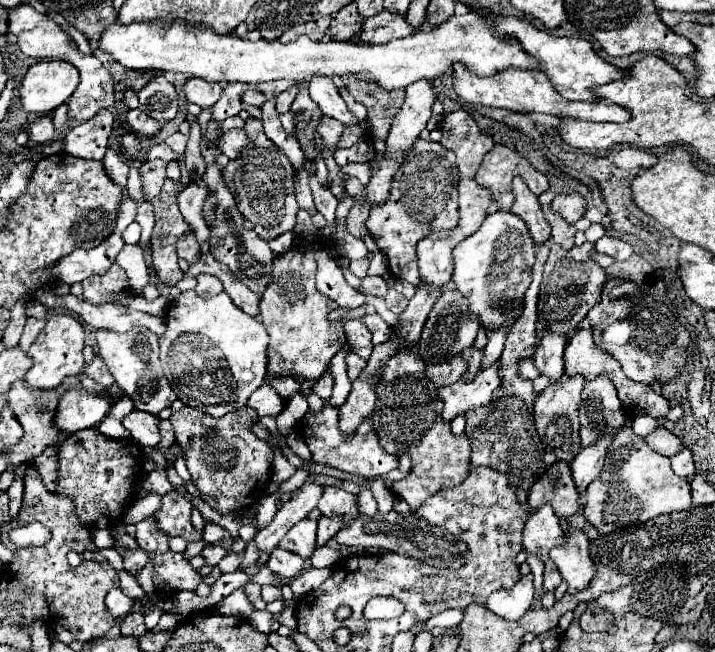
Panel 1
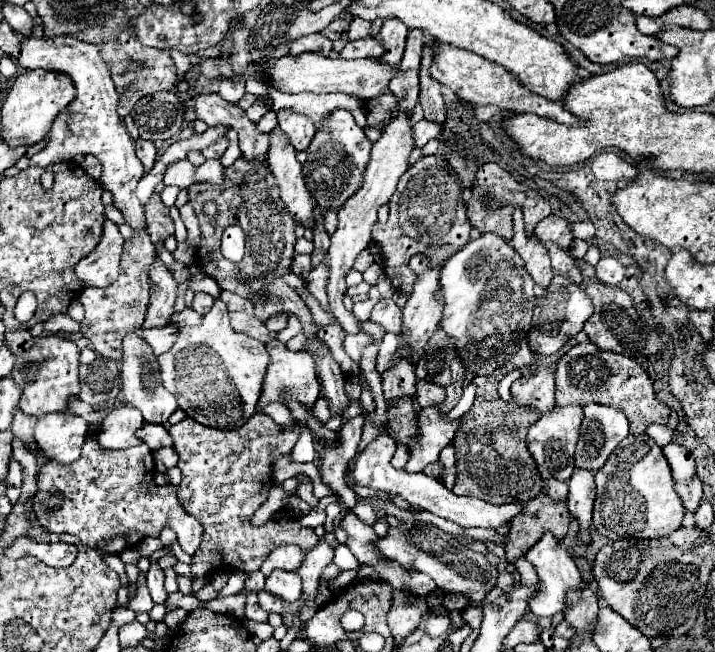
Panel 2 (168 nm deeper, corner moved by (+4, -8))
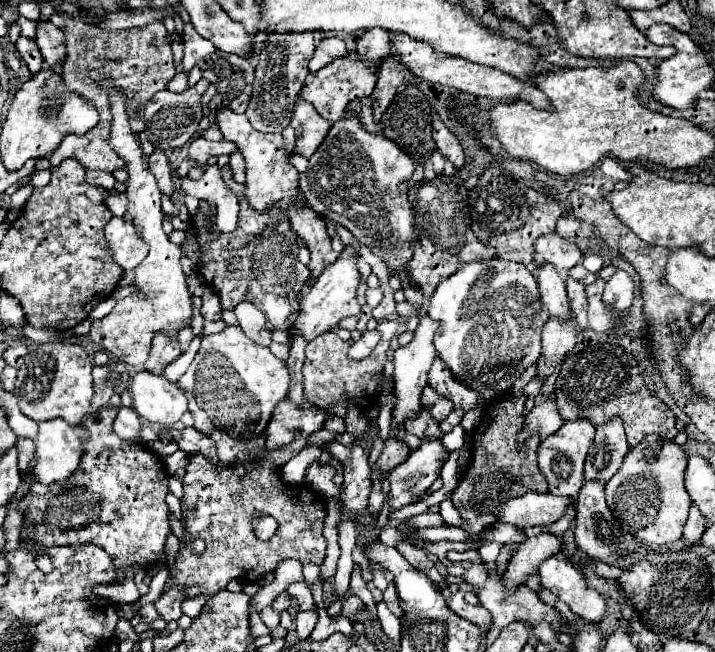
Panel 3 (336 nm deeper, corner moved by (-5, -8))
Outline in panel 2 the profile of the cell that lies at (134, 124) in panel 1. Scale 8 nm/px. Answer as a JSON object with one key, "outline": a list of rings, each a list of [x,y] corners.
{"outline":[[[138,138],[136,140],[136,154],[138,154],[138,158],[140,158],[140,162],[144,164],[146,170],[150,170],[154,166],[154,160],[156,160],[156,146],[154,146],[154,142]]]}

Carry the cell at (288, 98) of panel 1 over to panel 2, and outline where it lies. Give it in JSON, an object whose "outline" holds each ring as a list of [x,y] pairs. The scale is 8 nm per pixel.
{"outline":[[[286,108],[278,110],[276,116],[278,116],[278,126],[288,134],[290,144],[296,150],[306,150],[310,140],[314,138],[314,124],[310,122],[310,118]]]}

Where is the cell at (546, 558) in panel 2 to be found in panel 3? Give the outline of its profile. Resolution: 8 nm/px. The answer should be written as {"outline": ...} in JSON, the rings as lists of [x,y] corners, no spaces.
{"outline":[[[551,556],[541,562],[539,576],[543,588],[551,590],[559,600],[563,600],[573,614],[577,614],[585,622],[599,624],[603,620],[605,600],[599,592],[587,588],[585,578],[577,566]]]}

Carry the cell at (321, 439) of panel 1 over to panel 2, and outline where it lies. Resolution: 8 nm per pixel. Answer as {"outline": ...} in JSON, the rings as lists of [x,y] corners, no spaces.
{"outline":[[[378,434],[374,442],[370,442],[366,446],[366,450],[362,450],[360,454],[356,454],[352,468],[346,468],[346,474],[358,484],[358,486],[370,486],[374,490],[384,490],[388,494],[398,494],[402,496],[406,502],[420,506],[420,510],[428,510],[436,516],[442,516],[450,522],[456,522],[462,528],[498,528],[506,522],[510,522],[518,510],[522,510],[522,504],[502,504],[502,506],[494,506],[488,504],[480,498],[464,498],[464,496],[456,496],[452,494],[452,490],[446,490],[446,486],[442,482],[438,482],[436,478],[430,478],[426,474],[410,474],[406,470],[396,470],[390,460],[392,454],[396,450],[394,440],[388,434]]]}

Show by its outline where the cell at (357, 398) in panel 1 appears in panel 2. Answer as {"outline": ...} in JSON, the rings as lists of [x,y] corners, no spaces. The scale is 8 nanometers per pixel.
{"outline":[[[356,416],[344,422],[342,428],[338,430],[338,442],[332,444],[332,448],[326,448],[324,456],[320,458],[320,466],[318,466],[322,482],[340,496],[346,508],[354,508],[354,504],[358,502],[356,492],[344,480],[344,470],[346,470],[348,460],[354,458],[358,452],[358,442],[362,438],[362,426],[364,426],[362,416]]]}

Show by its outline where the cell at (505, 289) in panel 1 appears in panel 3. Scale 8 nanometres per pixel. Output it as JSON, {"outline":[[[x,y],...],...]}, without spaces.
{"outline":[[[493,258],[489,262],[471,262],[463,266],[459,274],[453,274],[437,286],[429,300],[427,314],[439,322],[433,338],[437,356],[461,384],[475,390],[485,398],[485,402],[505,396],[511,390],[515,378],[519,378],[527,366],[535,364],[541,354],[541,328],[545,324],[543,306],[539,302],[537,282],[525,266],[501,258]]]}

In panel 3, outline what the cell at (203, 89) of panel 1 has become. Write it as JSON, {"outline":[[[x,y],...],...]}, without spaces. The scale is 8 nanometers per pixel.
{"outline":[[[223,108],[217,112],[217,126],[223,132],[223,138],[233,142],[247,162],[245,200],[249,202],[249,206],[261,214],[267,214],[273,208],[287,212],[289,206],[295,204],[299,196],[299,182],[297,182],[299,172],[289,164],[289,156],[285,154],[285,148],[283,148],[283,136],[281,134],[259,134],[247,122],[245,114],[235,114],[229,108]]]}

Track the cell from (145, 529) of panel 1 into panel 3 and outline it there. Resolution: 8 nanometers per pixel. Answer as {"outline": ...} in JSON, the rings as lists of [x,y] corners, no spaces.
{"outline":[[[173,586],[155,602],[155,608],[157,608],[157,612],[161,614],[161,618],[165,622],[173,622],[173,620],[179,620],[183,616],[183,612],[181,612],[183,598],[185,598],[183,588],[181,586]]]}

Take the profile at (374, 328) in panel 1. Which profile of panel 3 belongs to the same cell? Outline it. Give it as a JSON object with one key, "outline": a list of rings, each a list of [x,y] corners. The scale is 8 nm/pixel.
{"outline":[[[345,248],[337,262],[327,266],[323,270],[323,274],[317,278],[317,282],[311,286],[311,292],[301,300],[299,304],[299,310],[297,310],[297,316],[291,324],[291,332],[299,332],[305,342],[311,342],[315,340],[319,334],[327,332],[329,328],[333,328],[341,318],[347,318],[347,316],[357,316],[359,310],[361,310],[361,304],[357,302],[355,298],[355,292],[353,290],[341,290],[339,288],[357,288],[359,286],[359,270],[355,266],[357,262],[357,254],[353,248]]]}

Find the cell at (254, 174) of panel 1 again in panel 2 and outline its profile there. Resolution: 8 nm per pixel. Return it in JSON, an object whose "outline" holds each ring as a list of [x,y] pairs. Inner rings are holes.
{"outline":[[[240,156],[232,166],[226,168],[226,180],[224,184],[192,184],[188,188],[190,194],[190,204],[200,220],[200,230],[202,230],[202,242],[198,246],[196,260],[202,262],[202,268],[206,270],[208,276],[212,276],[220,288],[242,294],[244,298],[252,300],[254,306],[264,306],[264,304],[276,304],[274,298],[258,298],[250,294],[248,286],[238,278],[238,274],[250,274],[250,278],[260,276],[260,278],[276,278],[282,276],[294,256],[294,218],[288,214],[284,202],[280,200],[280,190],[274,174],[270,168],[258,160],[248,160]],[[214,202],[218,206],[218,214],[214,218],[208,218],[204,214],[204,204]],[[230,224],[238,224],[244,234],[246,234],[246,254],[242,262],[236,264],[224,264],[224,256],[220,252],[220,238],[224,228]]]}

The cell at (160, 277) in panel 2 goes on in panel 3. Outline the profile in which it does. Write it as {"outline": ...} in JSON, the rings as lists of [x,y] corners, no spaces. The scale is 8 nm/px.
{"outline":[[[159,334],[153,340],[153,348],[145,362],[145,370],[153,372],[153,374],[163,374],[165,366],[171,364],[173,360],[177,360],[179,354],[181,354],[181,348],[179,348],[177,338],[167,338],[167,336]]]}

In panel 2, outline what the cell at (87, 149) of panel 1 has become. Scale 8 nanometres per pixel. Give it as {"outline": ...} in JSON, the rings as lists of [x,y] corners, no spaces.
{"outline":[[[86,154],[86,156],[84,156],[84,160],[80,162],[80,166],[82,166],[82,170],[84,170],[88,176],[92,176],[94,180],[98,180],[98,178],[100,178],[102,166],[100,166],[100,162],[98,162],[98,158],[96,158],[96,156]]]}

